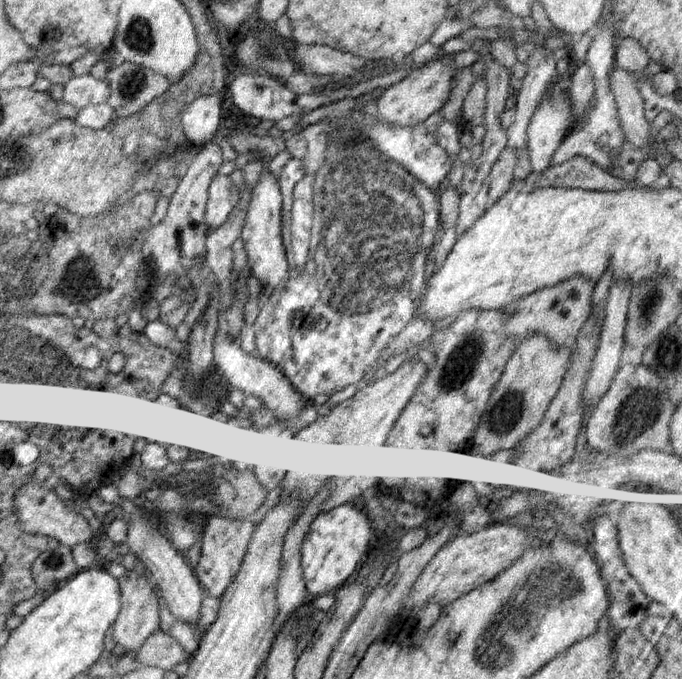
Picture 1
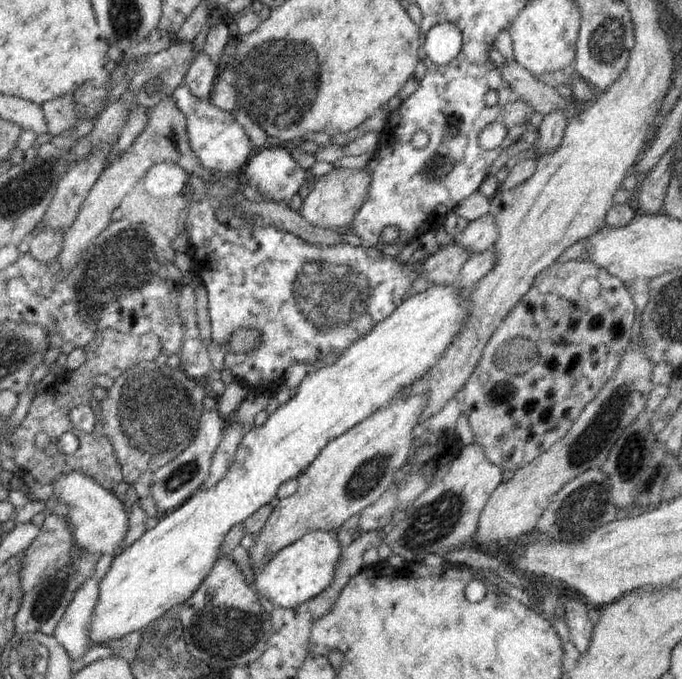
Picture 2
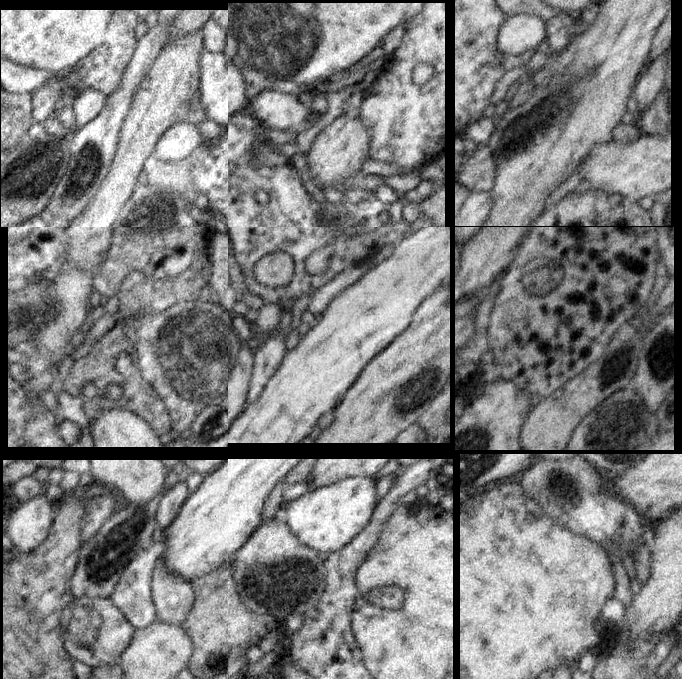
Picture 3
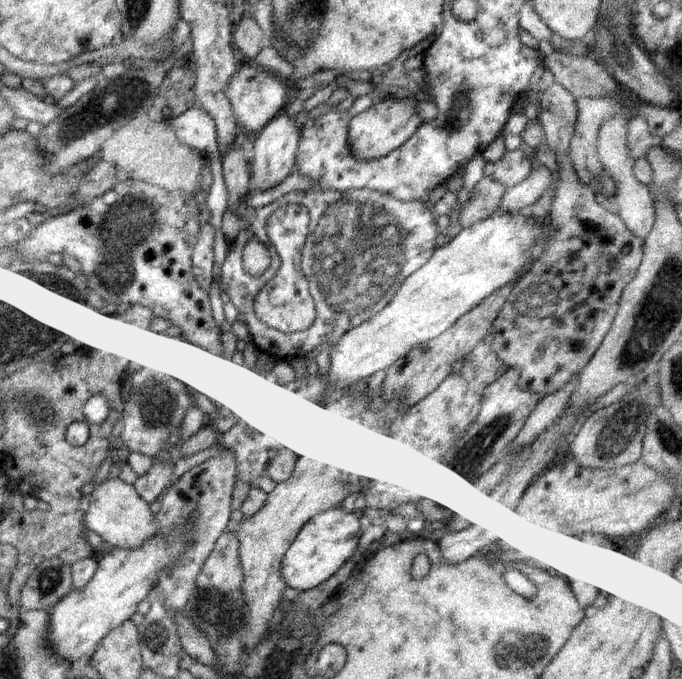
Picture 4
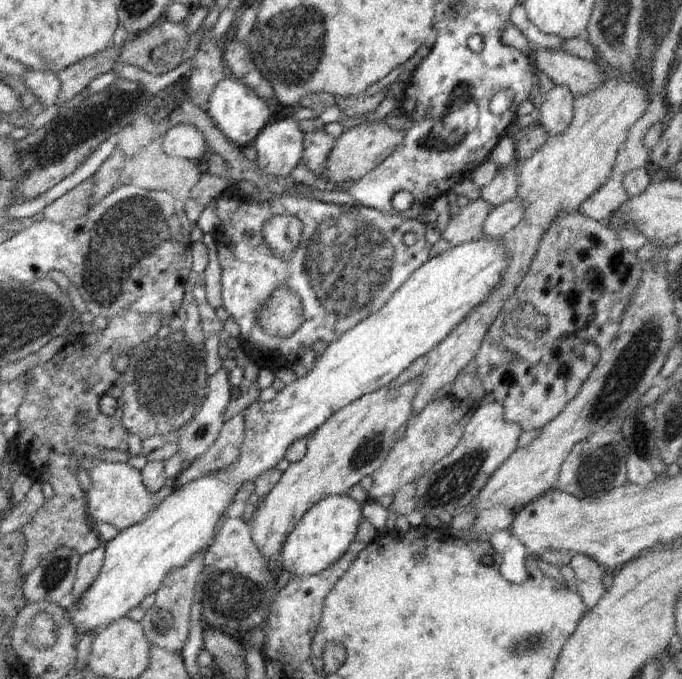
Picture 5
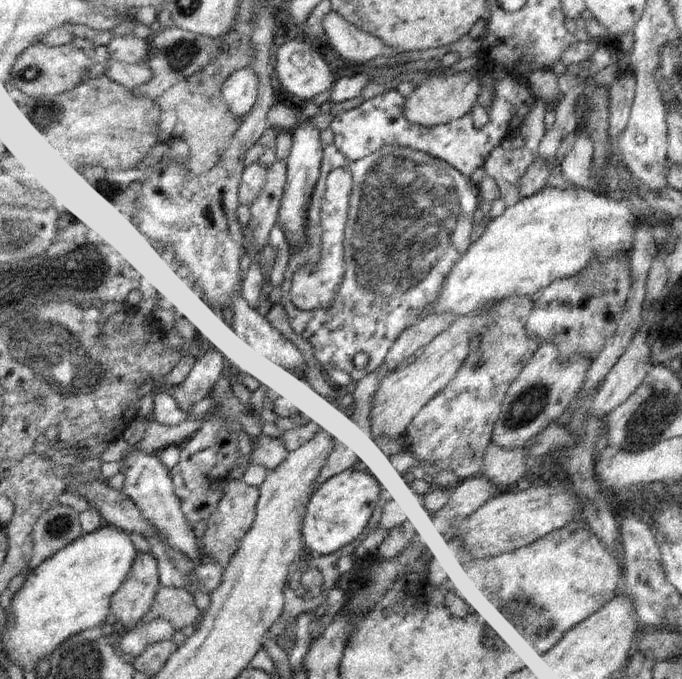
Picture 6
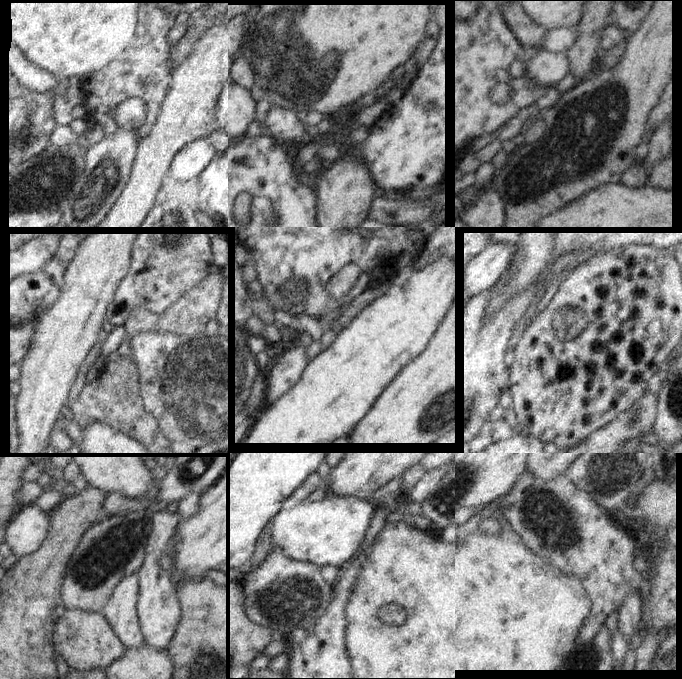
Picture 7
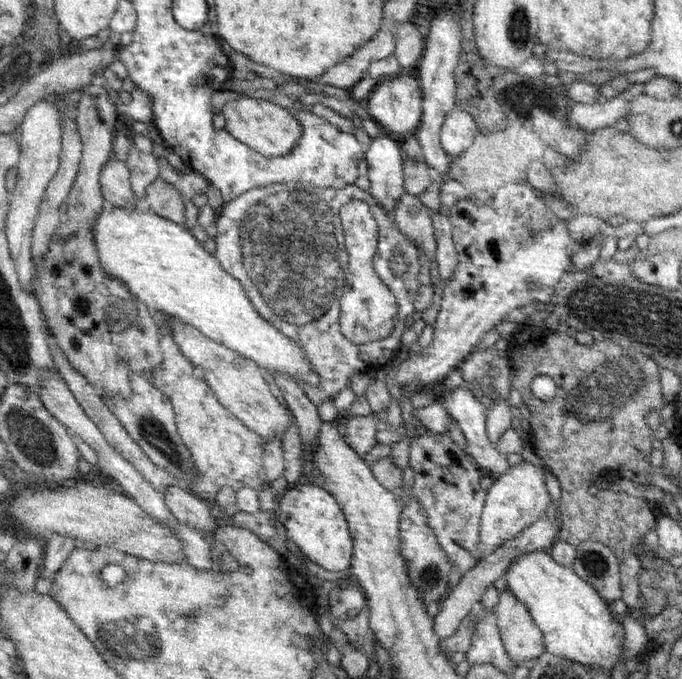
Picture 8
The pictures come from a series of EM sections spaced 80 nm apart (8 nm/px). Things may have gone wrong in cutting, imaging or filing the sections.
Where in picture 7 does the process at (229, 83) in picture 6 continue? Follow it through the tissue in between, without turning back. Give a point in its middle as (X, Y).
(189, 163)

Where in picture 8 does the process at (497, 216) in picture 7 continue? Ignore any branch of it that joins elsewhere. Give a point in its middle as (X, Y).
(143, 168)

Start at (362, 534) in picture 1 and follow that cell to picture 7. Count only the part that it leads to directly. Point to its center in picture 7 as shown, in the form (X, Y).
(328, 532)

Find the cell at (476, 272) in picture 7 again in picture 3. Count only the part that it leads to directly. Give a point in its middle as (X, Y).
(474, 215)

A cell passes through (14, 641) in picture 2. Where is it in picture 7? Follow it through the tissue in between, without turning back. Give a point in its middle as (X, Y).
(86, 641)

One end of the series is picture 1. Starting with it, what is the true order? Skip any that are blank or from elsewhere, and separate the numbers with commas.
1, 6, 8, 4, 5, 2, 3, 7

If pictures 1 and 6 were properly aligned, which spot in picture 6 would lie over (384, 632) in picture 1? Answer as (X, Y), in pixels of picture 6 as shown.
(391, 599)

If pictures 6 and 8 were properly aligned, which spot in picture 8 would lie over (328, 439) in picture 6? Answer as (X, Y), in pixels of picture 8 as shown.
(332, 454)

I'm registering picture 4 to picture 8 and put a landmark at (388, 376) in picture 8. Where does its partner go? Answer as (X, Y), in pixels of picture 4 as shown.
(267, 364)

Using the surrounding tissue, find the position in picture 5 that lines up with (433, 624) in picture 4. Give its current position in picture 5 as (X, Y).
(434, 621)

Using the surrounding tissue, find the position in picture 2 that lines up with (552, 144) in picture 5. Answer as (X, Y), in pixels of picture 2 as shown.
(542, 179)

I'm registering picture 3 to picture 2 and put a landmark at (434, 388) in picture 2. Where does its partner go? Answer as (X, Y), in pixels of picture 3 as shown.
(459, 315)

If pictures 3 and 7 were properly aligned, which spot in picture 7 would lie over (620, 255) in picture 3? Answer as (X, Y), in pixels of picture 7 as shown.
(646, 304)

